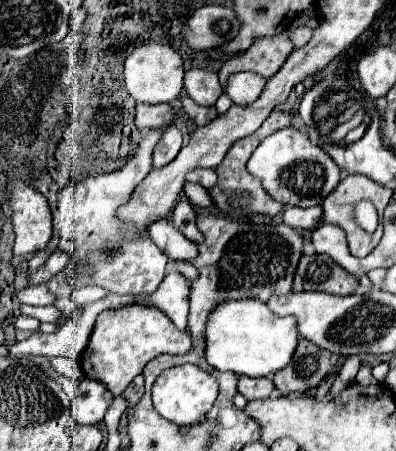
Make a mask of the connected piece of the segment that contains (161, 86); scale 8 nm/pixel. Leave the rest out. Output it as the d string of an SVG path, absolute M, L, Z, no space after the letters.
M155 42L141 44L125 60L125 86L127 86L127 92L137 102L145 102L145 104L171 102L179 98L183 90L183 72L185 72L183 60L171 46L155 44Z

